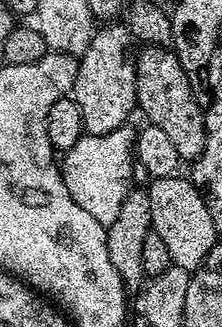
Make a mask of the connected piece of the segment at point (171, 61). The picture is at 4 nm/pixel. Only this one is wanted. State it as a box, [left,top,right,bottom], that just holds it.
[137,47,205,161]

